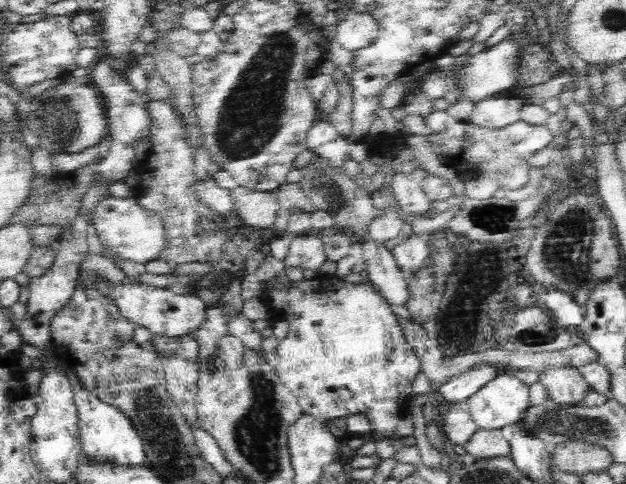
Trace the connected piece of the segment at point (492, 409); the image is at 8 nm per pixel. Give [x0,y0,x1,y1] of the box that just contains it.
[466,373,530,431]

